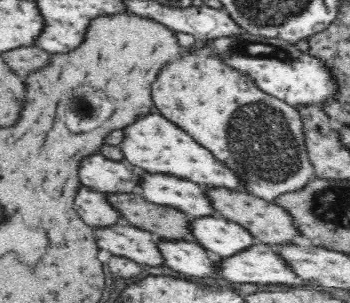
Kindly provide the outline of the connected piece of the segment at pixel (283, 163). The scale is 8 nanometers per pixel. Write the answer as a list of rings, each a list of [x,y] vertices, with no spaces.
[[[196,40],[193,50],[185,50],[179,54],[179,60],[169,60],[163,64],[157,80],[153,82],[153,100],[165,118],[171,118],[171,122],[183,126],[197,142],[203,142],[203,146],[215,150],[227,166],[239,170],[239,174],[243,174],[243,182],[247,182],[247,190],[259,198],[274,201],[283,194],[301,190],[316,177],[315,167],[307,155],[303,117],[297,108],[267,94],[249,74],[243,74],[223,62],[217,56],[215,47],[206,42]]]

